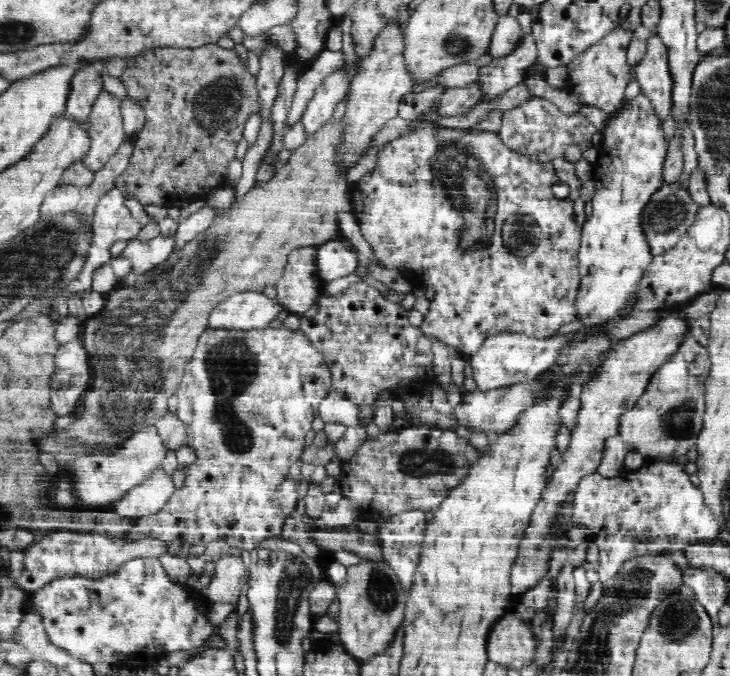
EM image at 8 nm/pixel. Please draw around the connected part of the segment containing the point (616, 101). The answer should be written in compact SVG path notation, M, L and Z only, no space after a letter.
M619 26L568 64L568 88L578 97L581 104L597 106L610 114L624 102L625 88L632 74L630 67L626 65L626 52L633 39L632 33L632 30Z

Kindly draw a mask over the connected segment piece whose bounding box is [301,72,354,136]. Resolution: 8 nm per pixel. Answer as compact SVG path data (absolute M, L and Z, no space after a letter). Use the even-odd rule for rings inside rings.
M344 72L331 74L324 79L320 88L316 89L316 94L308 102L301 119L301 126L306 135L314 134L324 123L332 119L332 114L336 112L336 104L347 93L353 75L354 72L349 77Z

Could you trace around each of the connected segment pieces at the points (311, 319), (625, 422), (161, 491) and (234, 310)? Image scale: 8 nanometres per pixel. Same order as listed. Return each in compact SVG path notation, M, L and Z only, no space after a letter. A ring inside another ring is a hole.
M366 280L358 283L352 283L346 290L337 293L335 296L324 296L322 293L314 300L316 303L316 312L312 316L299 315L300 326L303 327L303 331L311 338L314 346L326 357L326 363L331 372L331 389L338 394L342 394L346 400L350 400L354 406L364 407L366 405L373 405L375 400L384 392L384 390L392 391L392 388L400 388L400 386L410 386L410 384L416 384L416 382L424 382L424 380L432 380L435 378L435 351L433 350L433 342L426 337L420 336L416 326L413 326L408 321L407 310L402 307L402 303L392 301L387 298L381 289L372 286Z
M691 334L675 352L654 374L636 403L628 410L621 411L616 416L616 438L622 442L627 452L638 452L645 458L654 457L680 457L684 458L686 452L698 444L700 433L703 432L704 415L706 412L707 378L712 368L709 350L700 344Z
M160 467L147 481L128 493L127 497L115 506L115 511L122 516L141 519L162 510L175 492L172 475Z
M239 292L217 304L206 318L207 328L250 330L268 326L285 309L260 292Z

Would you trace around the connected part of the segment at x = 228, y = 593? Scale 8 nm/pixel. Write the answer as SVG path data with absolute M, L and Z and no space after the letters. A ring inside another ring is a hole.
M228 553L215 562L215 573L210 584L201 588L209 604L237 603L242 588L248 582L248 570L242 557Z

